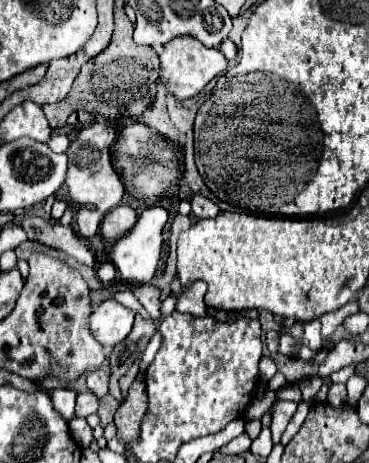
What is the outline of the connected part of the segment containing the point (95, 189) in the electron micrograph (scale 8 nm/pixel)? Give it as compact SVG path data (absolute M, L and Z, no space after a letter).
M92 122L90 126L78 130L74 142L66 150L66 154L68 154L66 186L68 186L72 204L68 206L64 216L60 218L60 224L68 226L72 222L76 206L92 206L94 204L100 210L100 214L106 214L120 204L122 194L124 194L124 186L112 166L110 146L114 144L114 140L116 140L116 130L108 122Z

